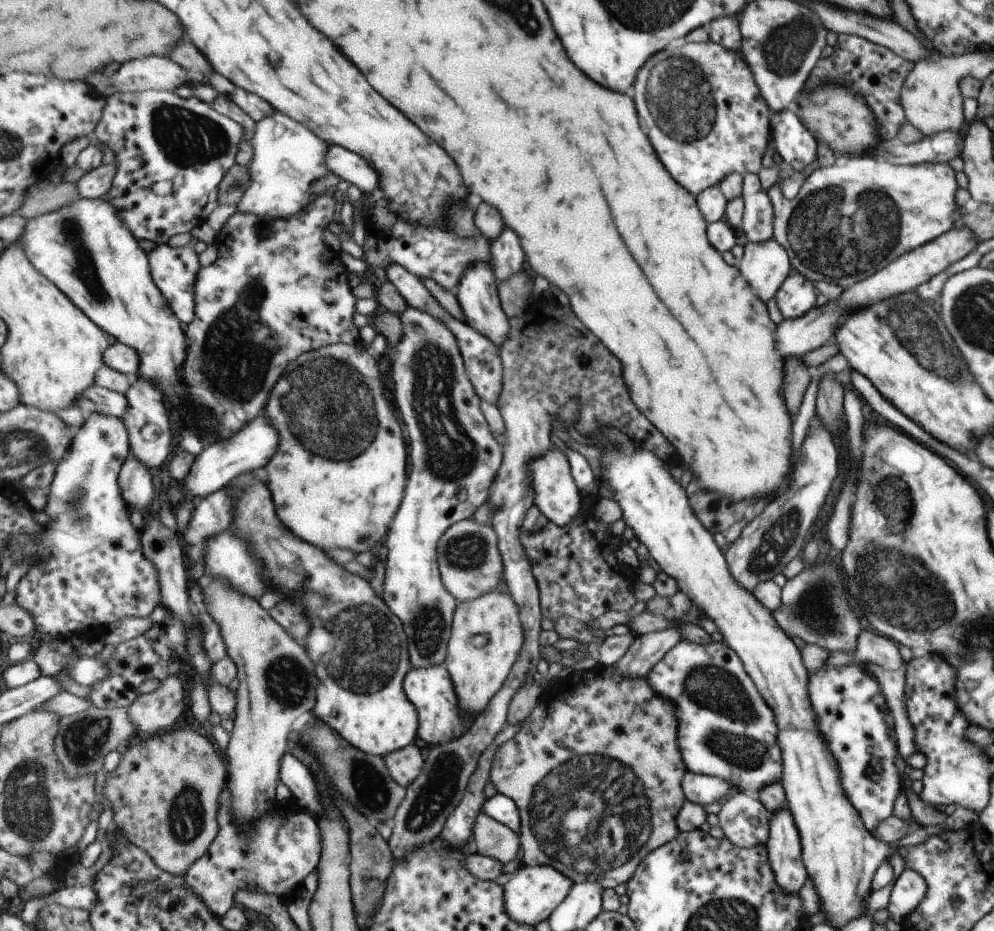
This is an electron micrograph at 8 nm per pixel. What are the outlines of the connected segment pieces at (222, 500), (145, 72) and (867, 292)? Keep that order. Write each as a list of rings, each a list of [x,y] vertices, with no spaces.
[[[227,488],[210,494],[198,502],[198,510],[195,510],[191,524],[187,532],[183,534],[187,556],[191,560],[187,582],[191,578],[197,584],[204,583],[205,566],[207,566],[205,564],[205,542],[211,536],[217,536],[219,532],[227,530],[233,524],[233,516],[235,516],[235,502]]]
[[[151,55],[127,62],[113,76],[107,76],[103,72],[97,72],[97,74],[89,76],[87,82],[91,86],[95,86],[102,95],[108,98],[119,92],[138,93],[148,90],[174,92],[180,86],[187,85],[191,78],[190,72],[180,64],[177,64],[171,57]]]
[[[961,226],[961,228],[949,230],[948,233],[940,234],[935,240],[909,250],[908,253],[901,254],[897,257],[897,262],[891,262],[889,266],[885,266],[885,270],[879,270],[877,274],[865,278],[863,282],[857,282],[851,288],[843,289],[835,300],[817,304],[815,309],[808,310],[803,317],[783,319],[776,330],[777,351],[785,360],[789,356],[799,358],[819,346],[827,345],[835,334],[837,324],[843,322],[853,310],[859,310],[861,306],[867,306],[867,304],[875,304],[890,296],[897,296],[901,292],[913,291],[922,282],[927,282],[931,276],[935,276],[947,266],[959,261],[971,252],[977,243],[975,234],[969,228]]]

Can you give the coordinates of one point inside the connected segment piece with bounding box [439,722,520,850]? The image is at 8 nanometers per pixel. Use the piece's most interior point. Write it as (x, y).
(457, 828)

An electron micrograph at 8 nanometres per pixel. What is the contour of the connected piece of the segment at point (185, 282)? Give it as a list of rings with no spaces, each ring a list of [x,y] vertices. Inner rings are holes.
[[[168,243],[155,245],[149,250],[149,262],[152,266],[153,280],[160,287],[161,292],[168,299],[173,312],[177,314],[177,318],[185,320],[187,324],[193,322],[196,317],[196,282],[197,274],[202,268],[200,263],[200,255],[195,252],[193,246],[173,247]]]

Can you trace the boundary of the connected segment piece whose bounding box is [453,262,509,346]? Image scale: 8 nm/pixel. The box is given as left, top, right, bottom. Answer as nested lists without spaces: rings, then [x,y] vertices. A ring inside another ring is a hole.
[[[477,262],[477,266],[469,266],[469,270],[465,270],[464,276],[465,278],[461,277],[457,290],[453,292],[461,312],[463,312],[464,322],[473,330],[477,330],[481,336],[489,338],[489,342],[499,346],[505,340],[509,326],[507,326],[507,320],[505,320],[505,314],[499,308],[495,278],[493,278],[493,274],[491,274],[491,270],[487,268],[485,262]]]

